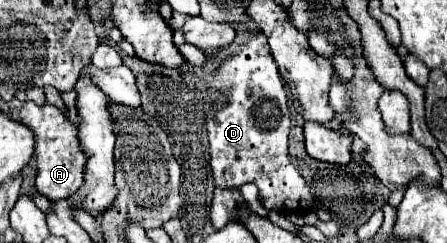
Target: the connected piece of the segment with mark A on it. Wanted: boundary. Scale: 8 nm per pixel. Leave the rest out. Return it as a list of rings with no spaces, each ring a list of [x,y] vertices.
[[[32,101],[22,105],[18,111],[18,121],[36,135],[36,191],[50,201],[68,199],[82,185],[82,169],[86,163],[86,155],[78,143],[76,125],[72,125],[58,107],[48,103],[38,107]]]

